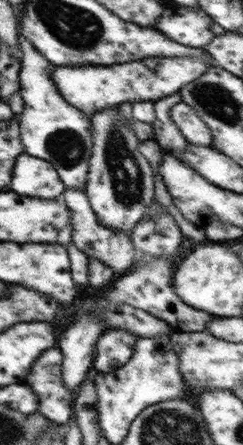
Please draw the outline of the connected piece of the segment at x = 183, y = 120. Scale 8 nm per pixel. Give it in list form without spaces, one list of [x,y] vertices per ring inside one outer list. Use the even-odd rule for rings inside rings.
[[[177,103],[170,111],[171,120],[178,126],[187,142],[196,146],[211,146],[211,129],[199,118],[196,111],[187,103]]]

